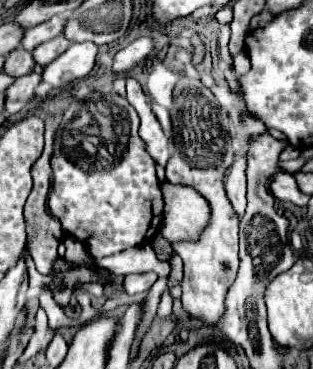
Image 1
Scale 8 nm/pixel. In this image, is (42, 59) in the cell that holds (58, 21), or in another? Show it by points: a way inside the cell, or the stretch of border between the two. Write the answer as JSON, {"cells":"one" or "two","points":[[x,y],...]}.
{"cells":"two","points":[[31,52],[33,52],[33,49],[35,49],[37,45],[50,41],[51,39],[54,39],[55,37],[58,37],[62,34]]}

